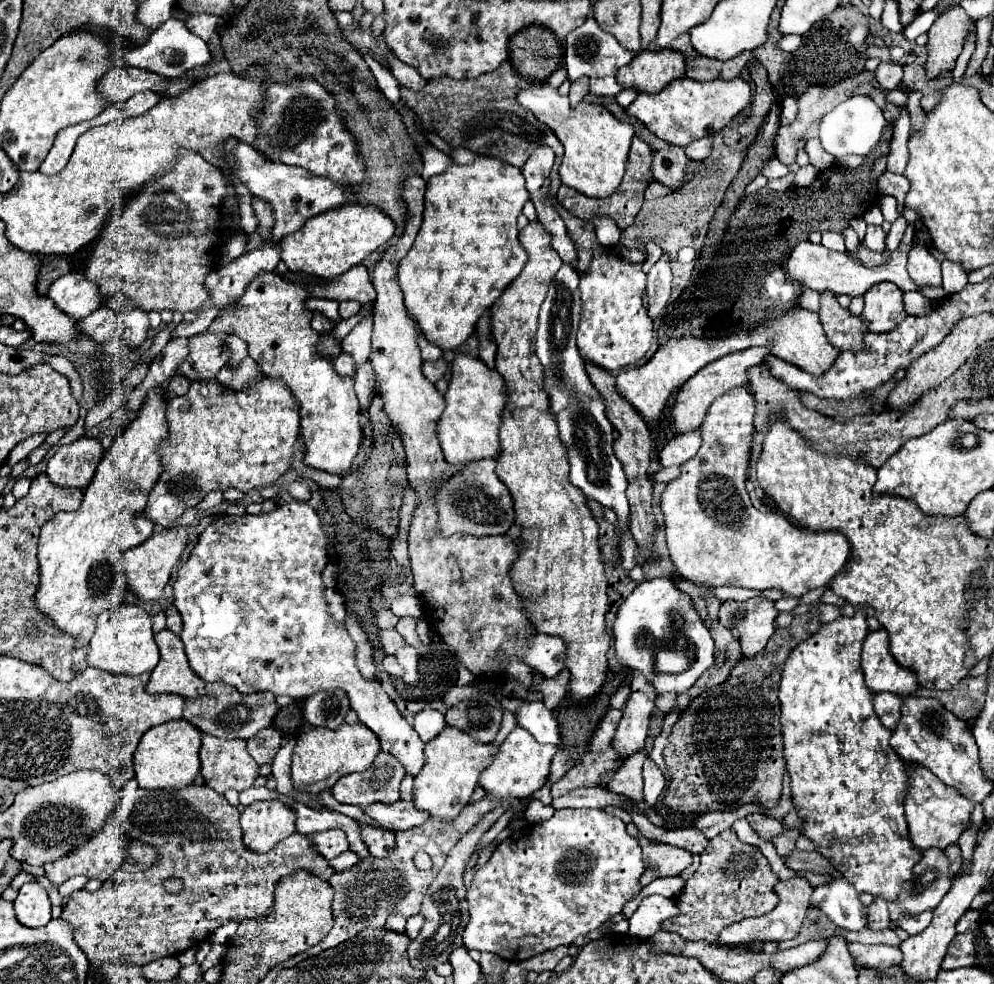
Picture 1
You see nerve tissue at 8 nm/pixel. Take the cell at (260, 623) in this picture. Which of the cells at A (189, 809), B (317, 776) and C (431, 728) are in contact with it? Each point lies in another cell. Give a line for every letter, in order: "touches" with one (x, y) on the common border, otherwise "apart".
A: apart
B: touches (373, 732)
C: touches (416, 732)

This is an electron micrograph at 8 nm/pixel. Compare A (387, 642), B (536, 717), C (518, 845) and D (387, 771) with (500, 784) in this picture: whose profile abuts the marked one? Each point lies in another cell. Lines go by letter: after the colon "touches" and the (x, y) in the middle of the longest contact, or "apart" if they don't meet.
A: apart
B: touches (534, 738)
C: apart
D: apart

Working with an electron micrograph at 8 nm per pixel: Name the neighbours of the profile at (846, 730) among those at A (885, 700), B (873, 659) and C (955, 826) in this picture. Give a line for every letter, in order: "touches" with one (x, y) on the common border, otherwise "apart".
A: touches (878, 716)
B: touches (861, 665)
C: touches (905, 815)

